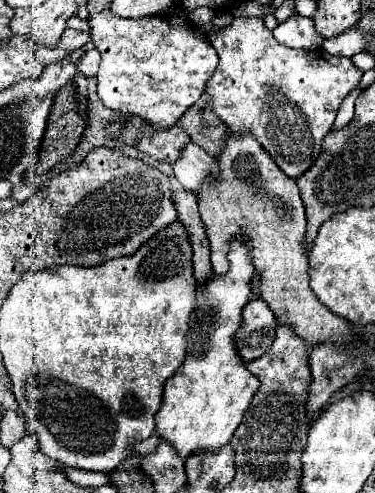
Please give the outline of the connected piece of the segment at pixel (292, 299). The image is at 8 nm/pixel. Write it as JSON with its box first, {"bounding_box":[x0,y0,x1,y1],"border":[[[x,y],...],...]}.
{"bounding_box":[198,131,352,347],"border":[[[226,131],[226,143],[222,151],[216,155],[218,173],[214,173],[214,179],[206,179],[202,187],[198,189],[198,207],[200,217],[206,227],[206,235],[210,239],[210,259],[212,259],[212,271],[214,273],[226,273],[228,269],[228,245],[236,235],[246,235],[246,243],[252,247],[252,263],[260,277],[260,295],[262,299],[272,307],[278,323],[290,323],[294,325],[294,331],[310,345],[318,343],[334,343],[336,347],[344,347],[352,343],[350,329],[346,325],[346,319],[334,315],[332,311],[322,305],[316,295],[310,291],[310,277],[308,277],[308,259],[304,255],[304,233],[306,233],[306,217],[304,217],[304,205],[300,199],[300,189],[294,179],[288,175],[282,175],[280,167],[274,163],[274,159],[262,149],[262,145],[254,139],[250,133],[230,133]]]}

